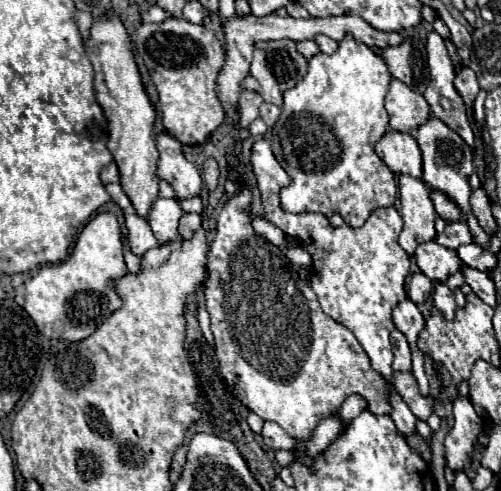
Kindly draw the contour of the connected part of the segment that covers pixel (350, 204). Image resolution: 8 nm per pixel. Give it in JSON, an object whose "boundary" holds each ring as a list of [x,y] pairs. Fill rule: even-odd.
{"boundary":[[[346,36],[332,56],[320,52],[308,62],[308,74],[294,88],[284,92],[284,108],[280,120],[272,128],[272,152],[278,162],[282,152],[282,166],[290,176],[290,184],[278,194],[284,212],[318,212],[326,218],[340,214],[348,226],[360,228],[374,208],[394,204],[396,176],[374,152],[374,144],[388,130],[384,98],[390,80],[392,76],[382,58],[366,44],[354,42],[352,36]]]}

